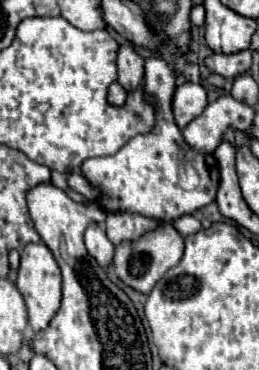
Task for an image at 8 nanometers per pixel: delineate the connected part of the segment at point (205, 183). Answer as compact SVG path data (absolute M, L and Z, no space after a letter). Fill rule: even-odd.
M162 58L146 60L144 92L156 104L156 122L152 132L130 138L116 154L102 158L88 158L82 164L82 174L100 188L100 206L108 212L138 212L156 220L174 220L184 214L210 204L216 198L220 173L218 162L206 164L206 156L190 150L182 142L180 128L172 116L172 94L174 94L174 70Z

